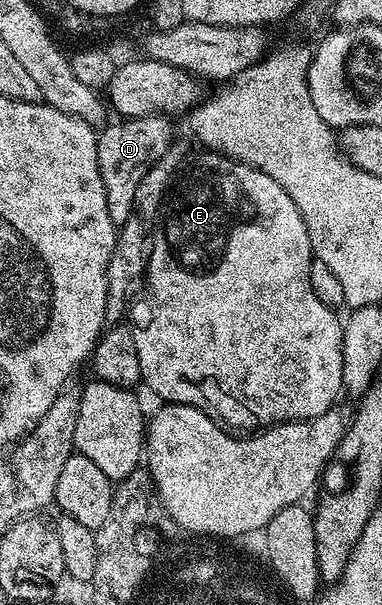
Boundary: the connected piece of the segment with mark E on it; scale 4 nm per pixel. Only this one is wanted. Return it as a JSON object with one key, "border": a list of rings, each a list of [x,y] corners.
{"border":[[[217,152],[203,153],[203,158],[198,158],[190,166],[190,174],[194,178],[198,178],[195,182],[182,182],[178,187],[175,185],[168,194],[168,206],[172,209],[165,211],[164,217],[161,219],[160,227],[162,231],[153,235],[152,241],[148,247],[148,257],[146,260],[146,273],[144,275],[144,283],[146,287],[142,290],[142,295],[138,299],[133,299],[132,305],[128,310],[128,325],[132,332],[132,340],[136,340],[136,356],[140,356],[140,372],[142,373],[141,381],[146,382],[146,386],[155,394],[156,397],[162,398],[163,403],[177,404],[179,406],[191,406],[197,410],[203,410],[209,418],[217,420],[219,423],[225,424],[227,427],[233,428],[238,432],[258,432],[263,428],[279,425],[283,422],[309,422],[310,419],[326,414],[329,410],[335,409],[338,393],[343,393],[342,385],[342,327],[343,323],[338,322],[338,318],[331,307],[323,304],[316,296],[316,292],[312,292],[312,280],[310,279],[310,264],[312,261],[312,251],[310,249],[310,241],[308,240],[308,228],[304,228],[304,218],[300,216],[300,212],[296,208],[296,204],[292,204],[292,198],[288,196],[288,192],[284,192],[284,188],[280,188],[280,184],[276,184],[276,180],[272,180],[272,176],[264,176],[264,172],[260,172],[256,168],[252,168],[243,162],[235,162],[233,158],[227,158],[225,154]]]}

